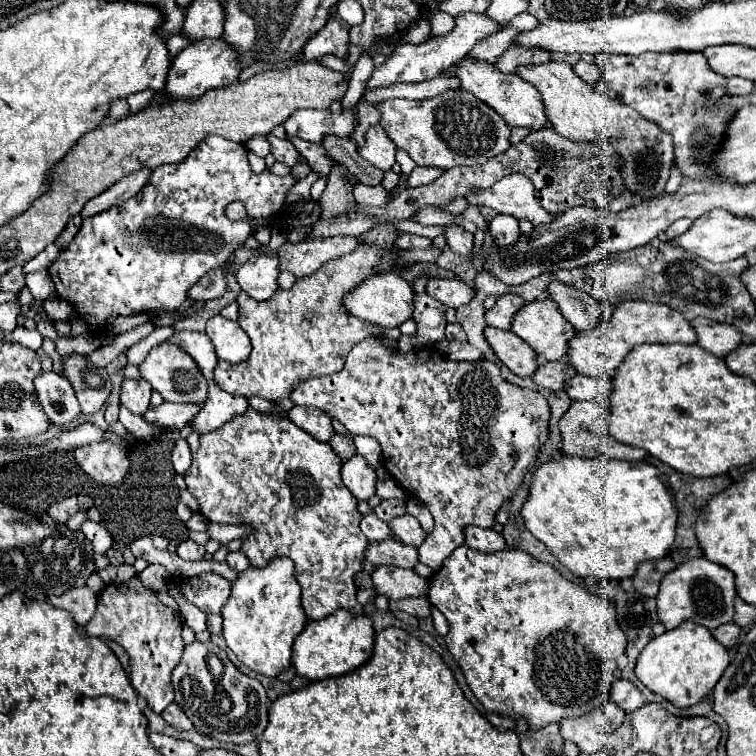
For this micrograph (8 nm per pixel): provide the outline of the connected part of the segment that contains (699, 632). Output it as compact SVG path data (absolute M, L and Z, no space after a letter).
M685 621L677 629L665 631L649 641L637 659L635 673L649 691L671 701L675 707L691 707L713 691L729 663L731 659L727 649L711 635L709 629Z

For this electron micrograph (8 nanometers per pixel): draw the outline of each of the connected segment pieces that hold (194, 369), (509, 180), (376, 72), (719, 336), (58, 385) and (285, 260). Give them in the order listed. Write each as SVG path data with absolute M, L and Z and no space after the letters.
M169 341L153 347L149 351L147 359L139 365L139 371L145 377L145 381L149 381L151 387L157 393L161 393L161 397L165 401L185 403L185 401L205 401L207 399L207 379L199 371L195 359L189 353L185 353L183 349L179 349L177 345L169 343Z
M511 173L509 177L499 179L485 193L473 193L473 197L467 197L467 201L479 207L487 205L497 213L513 215L519 221L527 219L533 226L553 221L553 215L543 209L535 199L533 183L521 173Z
M463 13L455 17L455 21L457 21L457 27L453 29L453 33L445 37L433 37L419 45L395 47L391 57L383 65L373 69L371 77L365 83L365 89L389 87L393 83L419 83L419 81L433 79L437 77L437 73L441 73L441 69L445 69L445 65L453 65L461 61L465 53L469 53L469 49L473 49L473 45L481 41L481 37L487 37L489 33L497 33L497 25L493 25L493 21L485 21L485 13Z
M705 317L693 319L691 325L695 327L697 337L699 337L697 345L709 353L719 355L719 357L729 355L731 351L735 351L743 343L741 331L733 325L719 323L713 319L705 319Z
M43 371L41 377L37 377L35 381L35 389L53 425L67 425L75 417L79 417L81 413L79 401L75 397L71 383L65 377L59 377L53 371L49 373Z
M337 235L337 237L319 237L305 243L285 243L277 257L281 261L281 271L287 269L295 277L305 277L315 273L325 261L337 259L345 253L351 253L359 245L357 237Z

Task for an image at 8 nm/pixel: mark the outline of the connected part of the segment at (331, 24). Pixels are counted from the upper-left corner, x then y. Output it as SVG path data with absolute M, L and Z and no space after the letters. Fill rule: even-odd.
M329 17L327 23L305 43L303 53L307 61L317 61L323 55L347 57L349 43L349 25L341 17Z

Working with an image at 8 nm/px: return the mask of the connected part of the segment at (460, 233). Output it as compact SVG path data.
M449 225L443 235L445 235L445 239L447 239L447 247L449 247L453 253L457 253L457 255L461 255L461 257L469 257L469 255L473 253L473 245L475 245L473 233L465 231L463 227Z

